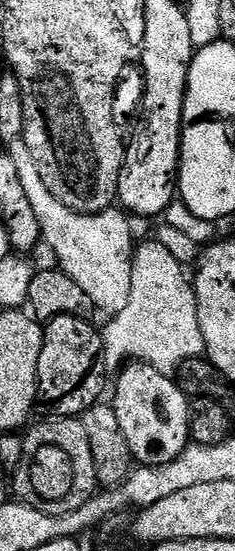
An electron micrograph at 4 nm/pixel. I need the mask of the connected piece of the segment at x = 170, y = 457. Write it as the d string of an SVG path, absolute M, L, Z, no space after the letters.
M129 362L120 373L116 379L116 400L111 400L110 406L118 417L122 437L126 437L133 460L142 467L161 467L174 461L190 446L189 396L175 378L163 375L149 363Z

